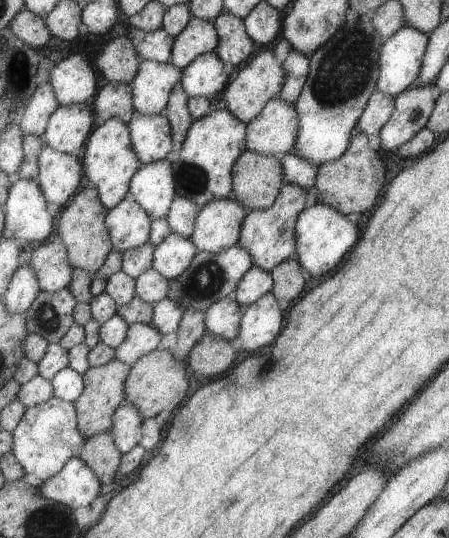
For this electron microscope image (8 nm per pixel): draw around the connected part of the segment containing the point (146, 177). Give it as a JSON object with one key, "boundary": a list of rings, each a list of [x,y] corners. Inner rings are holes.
{"boundary":[[[170,161],[144,165],[130,183],[129,194],[153,220],[166,218],[177,196],[177,177]]]}

